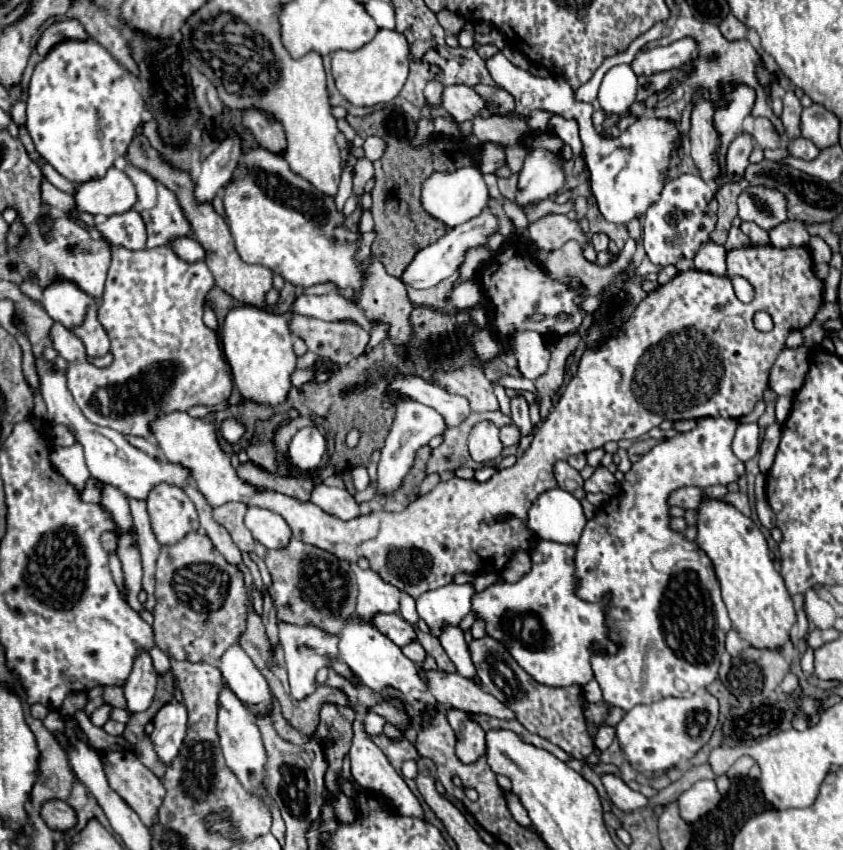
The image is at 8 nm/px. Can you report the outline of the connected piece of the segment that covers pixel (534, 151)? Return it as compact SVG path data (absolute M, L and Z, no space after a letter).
M543 132L543 134L531 136L531 140L527 142L527 156L519 172L519 182L517 182L517 192L515 192L515 204L519 208L549 200L557 196L559 190L565 188L567 174L565 174L565 160L561 156L563 148L565 148L565 142L555 134Z

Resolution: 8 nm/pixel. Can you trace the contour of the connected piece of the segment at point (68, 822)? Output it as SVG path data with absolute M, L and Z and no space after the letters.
M63 800L45 802L43 810L41 810L41 818L45 820L45 824L49 828L55 828L55 830L69 830L77 822L75 810L67 802L63 802Z

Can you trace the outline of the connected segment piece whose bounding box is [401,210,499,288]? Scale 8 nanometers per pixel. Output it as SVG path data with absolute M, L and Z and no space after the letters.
M487 210L483 214L479 214L477 218L471 218L459 226L455 226L453 230L449 230L443 238L439 238L435 244L423 248L417 252L417 256L413 258L413 262L405 268L405 272L401 274L401 282L405 286L411 286L411 288L431 288L431 286L437 286L441 280L449 278L451 274L455 274L461 264L465 262L465 254L471 250L471 248L479 248L479 246L487 246L489 238L493 234L499 232L499 220L497 218L491 218L491 214L487 214Z

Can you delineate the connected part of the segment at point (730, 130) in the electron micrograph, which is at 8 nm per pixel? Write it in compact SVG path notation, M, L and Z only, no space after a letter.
M739 86L731 94L727 94L727 100L729 104L715 112L715 128L721 136L721 148L719 148L721 172L723 172L723 156L727 152L727 146L743 130L743 120L751 112L751 106L755 102L755 92L749 86Z

